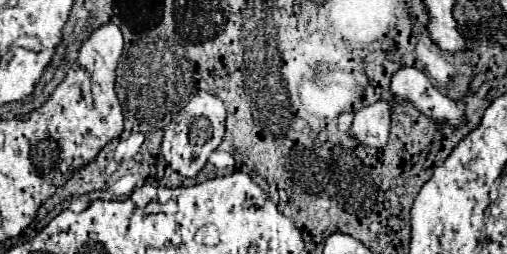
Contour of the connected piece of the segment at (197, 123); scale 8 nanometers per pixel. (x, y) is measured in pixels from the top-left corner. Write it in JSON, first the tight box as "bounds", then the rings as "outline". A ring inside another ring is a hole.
{"bounds":[161,91,225,177],"outline":[[[201,91],[169,123],[169,127],[163,135],[161,153],[163,153],[165,161],[177,173],[181,173],[185,177],[195,177],[207,163],[209,155],[219,147],[219,143],[223,141],[223,135],[225,135],[225,105],[219,97],[215,97],[207,91]]]}

